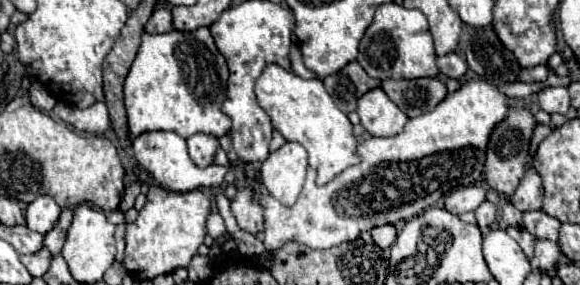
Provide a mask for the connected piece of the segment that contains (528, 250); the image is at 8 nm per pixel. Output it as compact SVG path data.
M520 226L508 227L506 231L513 239L516 239L526 258L532 260L532 256L534 256L534 236Z

